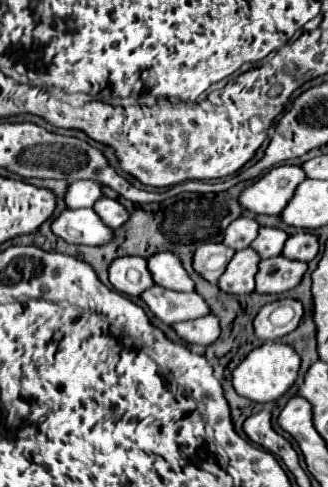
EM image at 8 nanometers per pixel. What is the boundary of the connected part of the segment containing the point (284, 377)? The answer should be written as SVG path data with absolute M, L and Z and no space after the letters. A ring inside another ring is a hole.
M268 341L262 347L250 351L248 357L232 371L232 385L236 393L246 399L252 399L256 403L270 403L282 397L292 387L298 375L298 365L300 365L300 357L290 345Z

